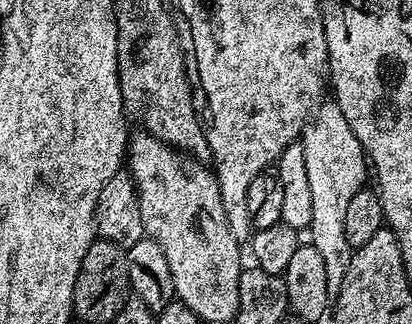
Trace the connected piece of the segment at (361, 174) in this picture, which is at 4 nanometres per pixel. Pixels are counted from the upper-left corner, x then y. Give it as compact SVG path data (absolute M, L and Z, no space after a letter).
M326 100L315 109L311 119L306 123L300 139L304 148L304 161L308 167L308 184L312 184L312 224L308 231L308 242L320 252L324 259L324 273L328 275L328 296L331 300L337 298L344 272L348 272L352 247L348 244L348 236L344 236L344 216L348 213L348 203L356 192L360 192L367 185L368 159L360 140L356 140L356 132L344 120L344 112L340 112L337 102Z

